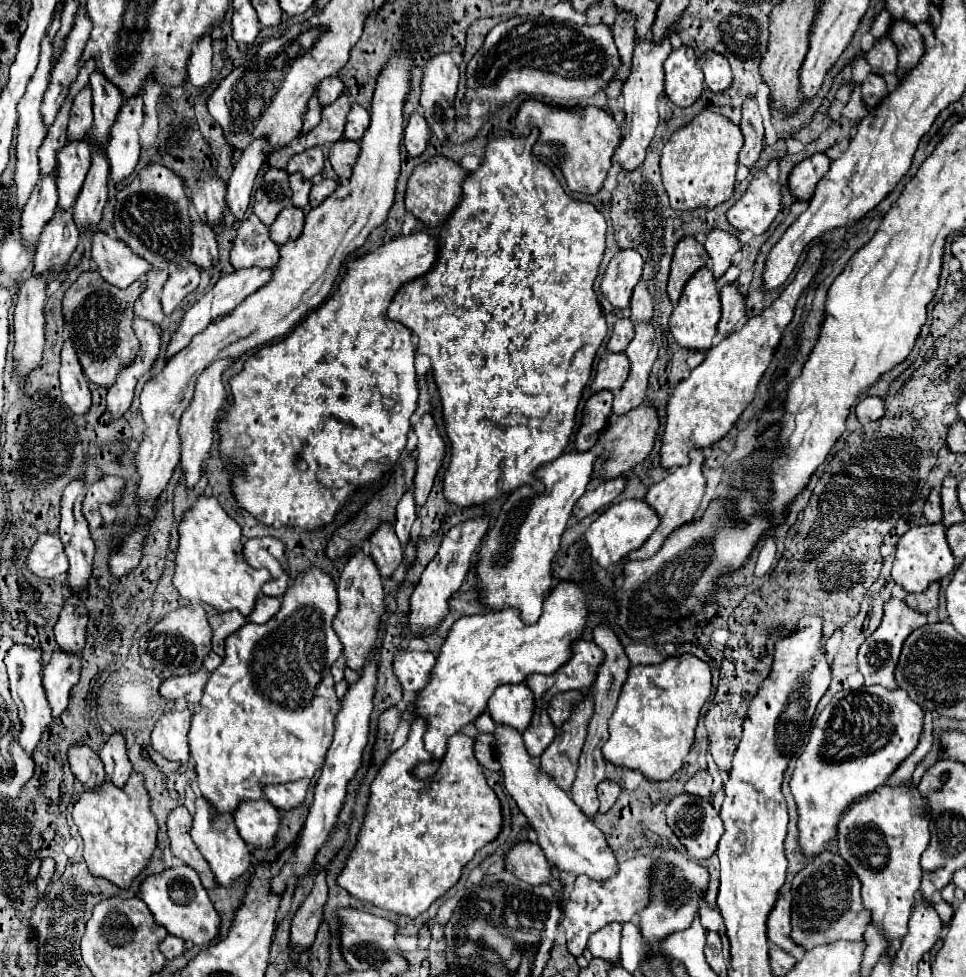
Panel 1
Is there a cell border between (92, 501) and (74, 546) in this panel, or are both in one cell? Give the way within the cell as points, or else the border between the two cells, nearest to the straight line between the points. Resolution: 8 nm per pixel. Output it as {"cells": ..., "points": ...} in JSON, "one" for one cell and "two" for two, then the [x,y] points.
{"cells":"two","points":[[86,491],[86,497],[82,504],[82,510],[85,519],[87,520],[90,533]]}

